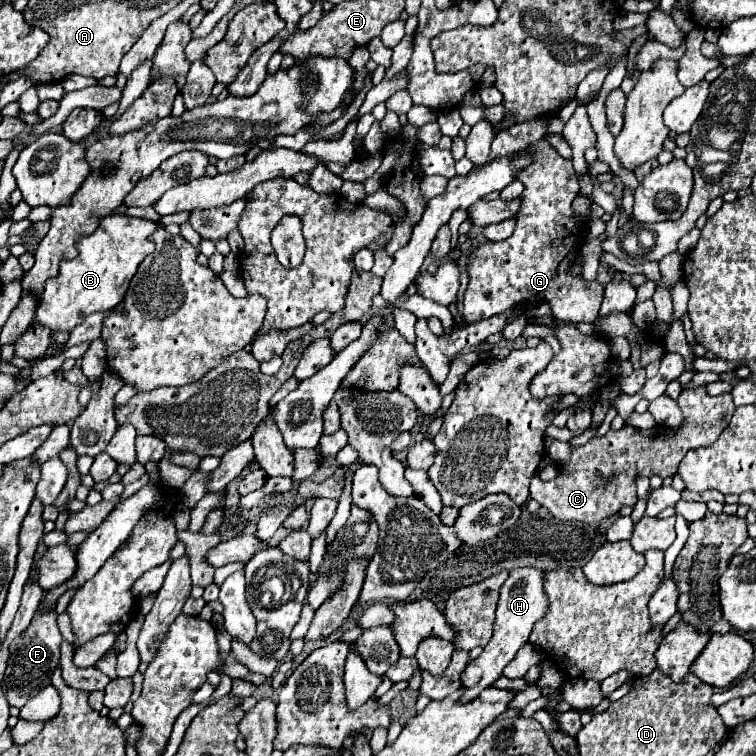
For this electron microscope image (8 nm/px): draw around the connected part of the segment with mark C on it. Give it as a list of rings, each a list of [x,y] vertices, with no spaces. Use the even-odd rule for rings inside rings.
[[[705,387],[697,389],[685,389],[681,391],[681,411],[685,415],[685,423],[679,429],[667,429],[667,427],[655,427],[649,431],[641,431],[635,427],[625,425],[619,431],[609,431],[603,437],[591,439],[583,447],[569,449],[568,442],[553,441],[549,447],[549,455],[555,461],[563,461],[565,467],[561,467],[559,475],[553,481],[543,483],[541,479],[531,481],[531,497],[547,507],[553,517],[563,521],[601,521],[615,513],[619,513],[625,505],[637,503],[637,489],[635,489],[635,477],[673,477],[677,473],[677,467],[685,453],[691,447],[707,447],[717,441],[717,437],[723,433],[723,429],[729,425],[735,405],[731,393],[711,397],[707,395]],[[609,473],[617,473],[605,489],[597,489],[593,481],[605,481]]]

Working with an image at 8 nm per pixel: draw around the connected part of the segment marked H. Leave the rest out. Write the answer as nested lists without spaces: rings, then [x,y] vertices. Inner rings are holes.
[[[521,567],[521,569],[513,569],[513,573],[509,573],[507,581],[501,587],[499,593],[499,603],[497,603],[497,619],[495,619],[495,627],[493,627],[493,637],[491,641],[485,645],[483,653],[469,661],[469,665],[465,667],[465,671],[461,673],[461,687],[467,689],[465,695],[459,699],[461,703],[469,703],[475,701],[477,695],[491,687],[503,673],[503,667],[515,657],[515,653],[529,641],[533,623],[537,619],[541,619],[545,615],[545,593],[541,589],[541,571],[533,569],[533,567]]]

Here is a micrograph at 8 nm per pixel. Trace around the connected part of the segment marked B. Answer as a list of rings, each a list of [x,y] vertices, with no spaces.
[[[121,213],[105,215],[91,235],[77,239],[77,257],[63,259],[59,263],[59,273],[45,281],[35,319],[49,329],[71,331],[91,313],[117,307],[123,301],[141,261],[155,249],[151,241],[155,229],[157,223],[149,219],[129,217]]]

